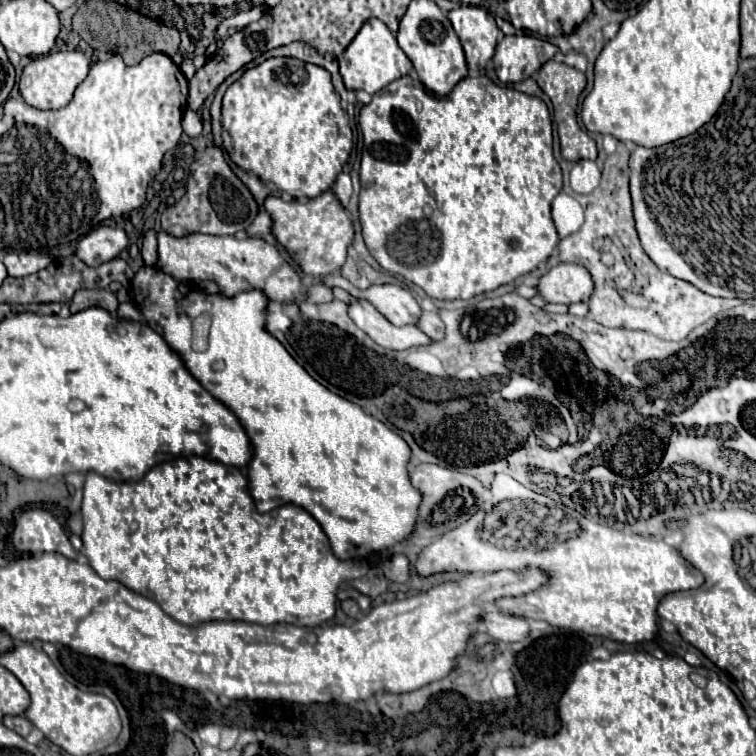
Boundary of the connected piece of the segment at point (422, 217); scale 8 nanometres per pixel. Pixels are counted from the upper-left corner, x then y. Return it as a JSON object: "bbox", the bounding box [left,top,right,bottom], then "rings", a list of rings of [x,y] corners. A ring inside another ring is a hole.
{"bbox":[359,75,561,299],"rings":[[[405,75],[385,89],[373,95],[373,101],[361,109],[359,127],[363,131],[365,147],[361,159],[361,195],[359,195],[359,215],[363,227],[363,239],[377,263],[389,271],[405,277],[407,281],[419,285],[433,299],[471,299],[481,293],[489,293],[505,283],[513,283],[517,277],[537,269],[541,261],[547,261],[559,243],[555,223],[551,219],[551,201],[561,191],[561,167],[553,157],[553,137],[551,137],[551,117],[547,105],[539,97],[531,97],[513,89],[495,85],[489,77],[465,77],[447,97],[437,97],[429,93],[421,81],[413,75]]]}

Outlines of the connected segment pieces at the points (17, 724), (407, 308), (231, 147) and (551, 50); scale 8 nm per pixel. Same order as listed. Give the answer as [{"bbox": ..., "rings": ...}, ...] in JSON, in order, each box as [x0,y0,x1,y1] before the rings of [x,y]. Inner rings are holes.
[{"bbox":[11,715,33,737],"rings":[[[23,715],[11,717],[11,721],[13,721],[13,731],[15,731],[15,733],[19,733],[21,737],[27,737],[27,735],[31,733],[31,729],[33,729],[33,725],[31,725]]]},{"bbox":[355,285,421,327],"rings":[[[373,285],[365,291],[355,293],[357,297],[367,299],[381,315],[385,315],[385,319],[397,327],[419,323],[421,307],[409,289],[403,289],[399,285]]]},{"bbox":[223,57,353,199],"rings":[[[291,57],[267,59],[247,69],[245,75],[227,89],[223,97],[223,141],[223,147],[237,167],[255,173],[261,181],[273,181],[281,191],[297,199],[319,197],[331,189],[353,147],[351,127],[339,105],[339,95],[331,85],[329,71]]]},{"bbox":[493,35,557,85],"rings":[[[531,35],[503,37],[493,57],[495,73],[499,81],[505,85],[525,81],[533,73],[537,73],[541,65],[545,65],[555,53],[557,47],[539,37]]]}]

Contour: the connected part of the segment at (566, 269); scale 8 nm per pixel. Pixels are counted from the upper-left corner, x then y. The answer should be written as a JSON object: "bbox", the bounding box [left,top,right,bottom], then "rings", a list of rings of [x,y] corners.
{"bbox":[539,263,595,303],"rings":[[[559,263],[539,281],[539,293],[549,303],[577,303],[593,297],[595,285],[591,273],[577,263]]]}

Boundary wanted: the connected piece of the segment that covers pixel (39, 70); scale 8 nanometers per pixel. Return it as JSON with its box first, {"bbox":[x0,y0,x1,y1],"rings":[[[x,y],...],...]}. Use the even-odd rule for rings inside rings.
{"bbox":[19,51,89,109],"rings":[[[57,51],[45,57],[33,59],[19,79],[19,91],[23,99],[35,109],[61,109],[69,105],[77,85],[85,81],[89,73],[89,59],[81,51]]]}

